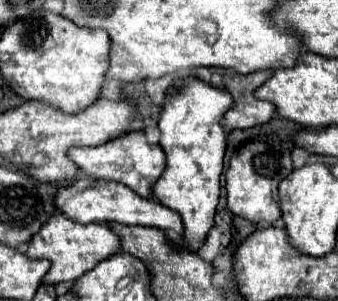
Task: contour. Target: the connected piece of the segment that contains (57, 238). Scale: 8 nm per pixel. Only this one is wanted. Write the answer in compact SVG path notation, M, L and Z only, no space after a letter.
M52 214L40 228L40 232L34 234L34 238L28 244L26 256L36 260L50 260L52 266L42 278L42 284L58 284L66 280L76 280L84 272L92 270L98 262L110 258L110 254L120 250L120 238L114 236L106 224L78 224L66 218L64 214Z

